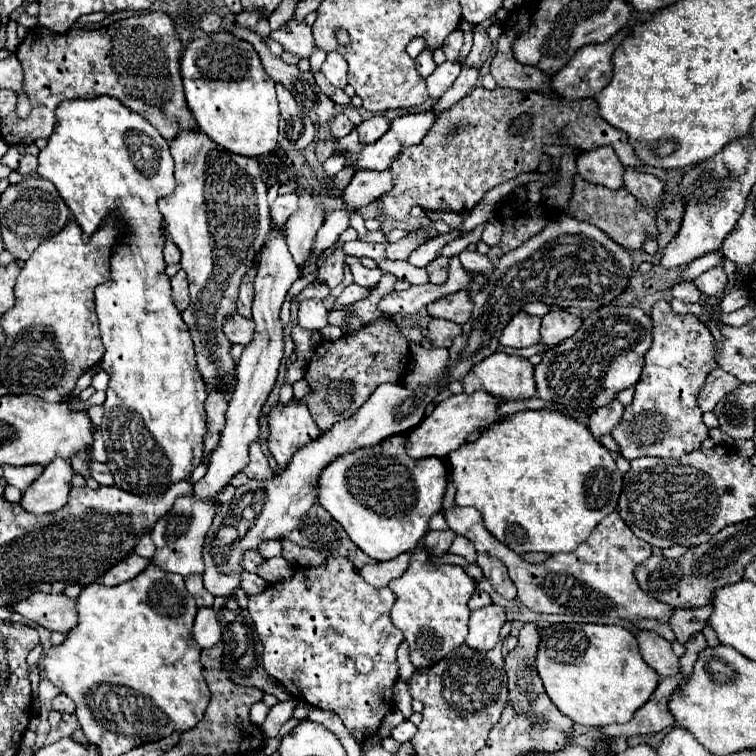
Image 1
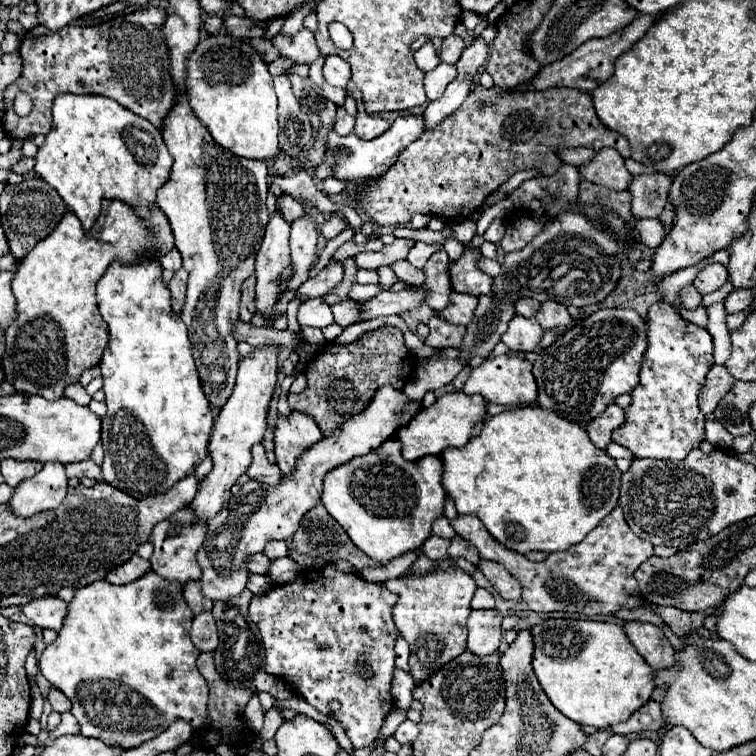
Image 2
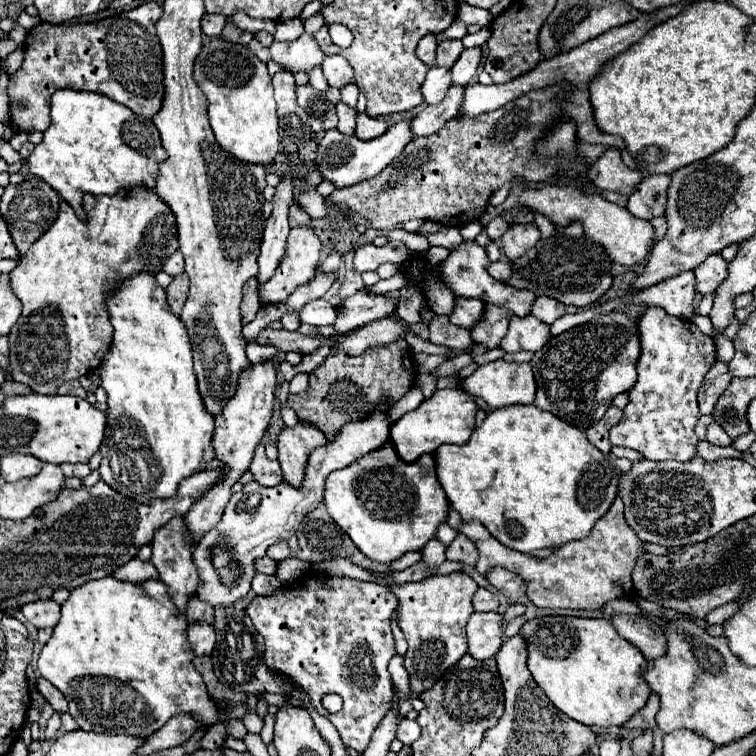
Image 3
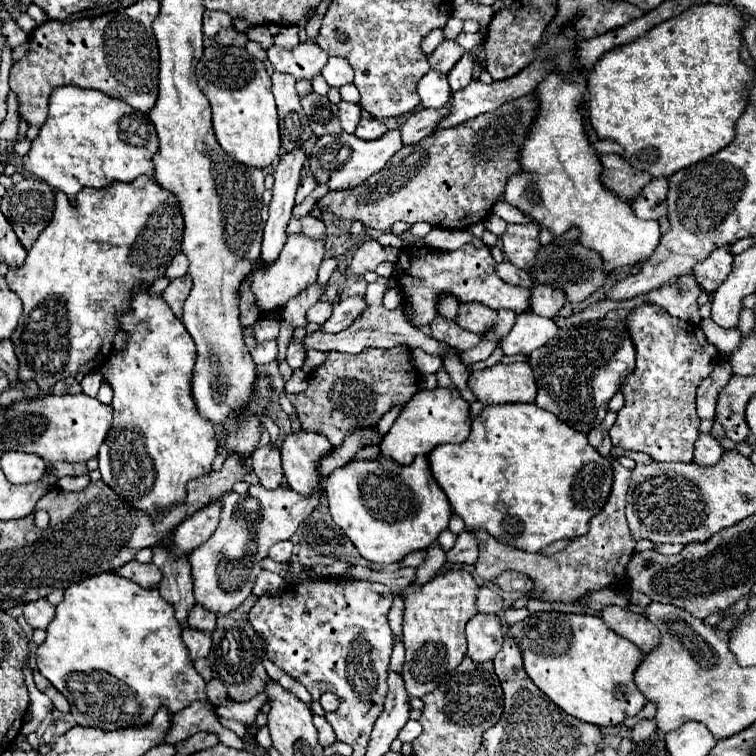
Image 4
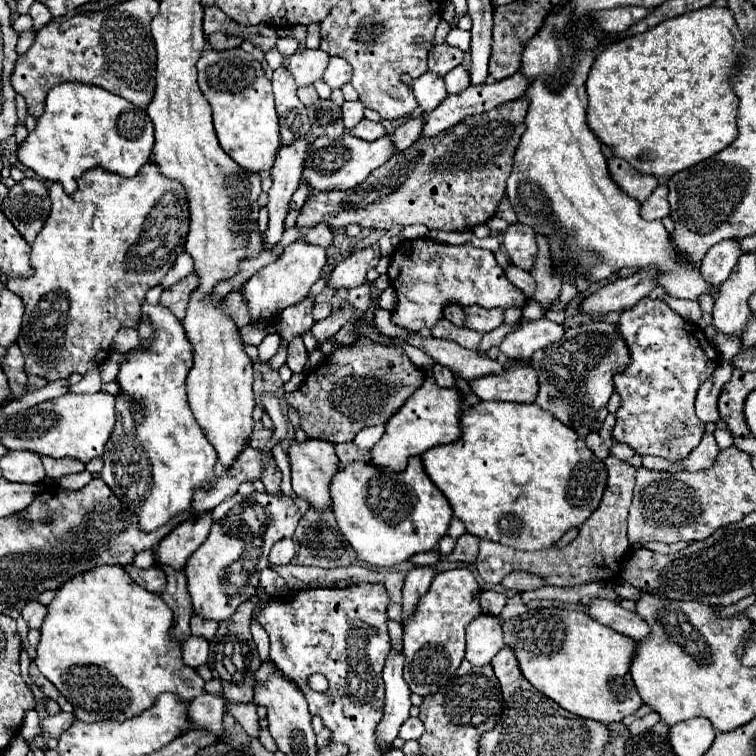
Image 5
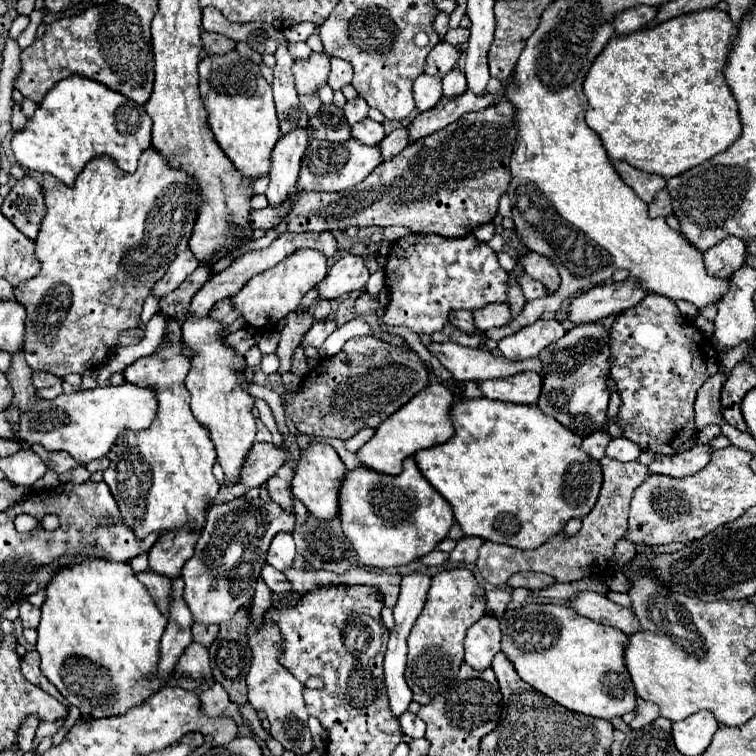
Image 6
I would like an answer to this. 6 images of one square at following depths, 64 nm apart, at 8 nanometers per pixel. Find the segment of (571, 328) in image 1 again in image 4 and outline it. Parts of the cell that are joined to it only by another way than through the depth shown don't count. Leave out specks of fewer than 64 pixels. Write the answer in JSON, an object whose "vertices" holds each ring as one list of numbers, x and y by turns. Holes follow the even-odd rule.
{"vertices":[[544,286,532,290,532,306,530,306,530,310,536,316,552,320,554,316,558,316,562,306,564,306,564,294,562,292,556,292,554,288,544,288]]}

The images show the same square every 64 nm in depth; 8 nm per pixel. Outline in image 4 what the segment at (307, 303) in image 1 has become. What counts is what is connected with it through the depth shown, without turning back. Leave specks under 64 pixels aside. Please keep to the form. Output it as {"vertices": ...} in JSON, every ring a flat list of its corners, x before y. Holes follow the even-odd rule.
{"vertices":[[318,300,308,312,306,312,306,320,312,324,324,324,328,318,332,316,332,304,330,302,322,302]]}

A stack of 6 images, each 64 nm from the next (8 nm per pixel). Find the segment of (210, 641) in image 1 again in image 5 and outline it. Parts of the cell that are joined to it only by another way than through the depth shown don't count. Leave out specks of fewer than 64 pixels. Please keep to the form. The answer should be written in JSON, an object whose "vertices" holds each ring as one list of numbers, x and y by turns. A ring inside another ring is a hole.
{"vertices":[[188,636,182,642,182,658,188,666,198,668,208,660,208,640,200,636]]}

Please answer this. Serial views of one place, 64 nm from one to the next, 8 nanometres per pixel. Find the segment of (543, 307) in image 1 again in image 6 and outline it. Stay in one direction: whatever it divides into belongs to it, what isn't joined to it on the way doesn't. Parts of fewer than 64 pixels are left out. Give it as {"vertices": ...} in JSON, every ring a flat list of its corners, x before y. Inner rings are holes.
{"vertices":[[408,234,400,240,396,240,392,244,392,250,390,250,390,256,388,256,388,264,386,264,386,286,390,288,390,302,388,302,388,308,386,308,386,314,384,314,384,322,388,326,406,326,410,330,414,330,416,334,432,334,432,332,438,332,442,330,446,324,448,324,448,314,452,310,476,310,476,308,484,308,486,304,492,304,492,302,508,302,508,272,504,272,504,268,498,264,498,258,496,258,496,252,492,248,488,248,484,242,478,242,472,234,468,234,466,238,444,238,444,236,438,236,438,234]]}

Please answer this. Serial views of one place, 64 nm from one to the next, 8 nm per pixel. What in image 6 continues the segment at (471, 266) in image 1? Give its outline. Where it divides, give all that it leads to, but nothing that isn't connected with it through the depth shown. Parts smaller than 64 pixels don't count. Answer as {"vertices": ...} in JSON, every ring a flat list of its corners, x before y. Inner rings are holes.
{"vertices":[[520,274,518,276,518,284,520,284,526,300,534,300,534,298,548,296,548,292,544,292,544,284,540,284,538,280,532,280,528,274]]}

